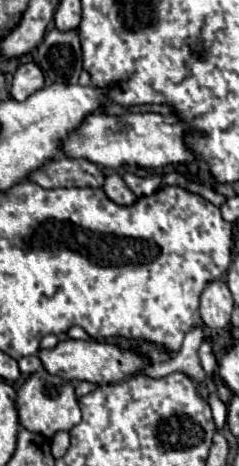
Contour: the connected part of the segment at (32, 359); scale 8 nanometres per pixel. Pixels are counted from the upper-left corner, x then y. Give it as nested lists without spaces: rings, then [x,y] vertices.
[[[37,355],[21,357],[17,363],[19,363],[19,369],[21,369],[21,373],[23,373],[23,375],[27,375],[27,377],[29,377],[29,375],[33,375],[33,373],[37,371],[37,367],[41,365],[41,361],[39,361],[39,357],[37,357]]]

